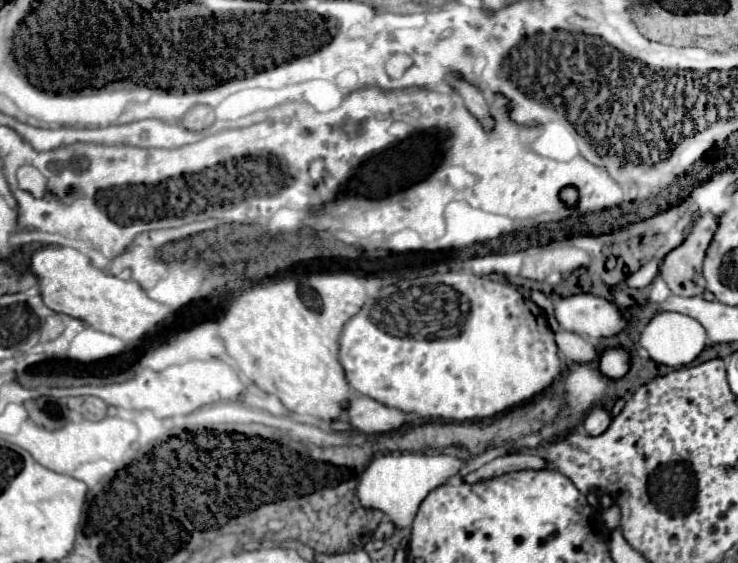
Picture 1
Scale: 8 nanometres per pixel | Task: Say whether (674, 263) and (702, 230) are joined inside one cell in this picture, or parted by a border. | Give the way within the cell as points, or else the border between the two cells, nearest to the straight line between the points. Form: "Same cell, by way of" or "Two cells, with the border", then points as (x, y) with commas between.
Same cell, by way of (687, 249)

